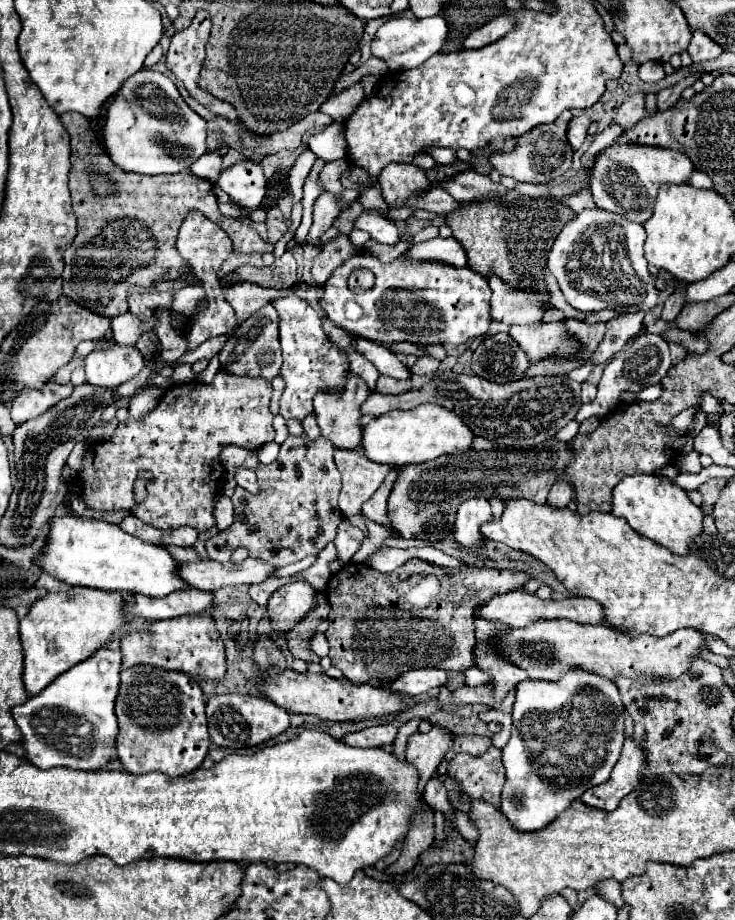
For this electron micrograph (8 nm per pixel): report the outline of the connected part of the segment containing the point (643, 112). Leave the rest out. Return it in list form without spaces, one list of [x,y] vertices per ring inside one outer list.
[[[633,93],[629,95],[623,105],[619,105],[615,109],[615,119],[613,119],[613,125],[621,125],[623,127],[623,133],[627,133],[629,129],[633,129],[641,119],[645,119],[649,113],[647,113],[647,107],[645,107],[645,93]]]

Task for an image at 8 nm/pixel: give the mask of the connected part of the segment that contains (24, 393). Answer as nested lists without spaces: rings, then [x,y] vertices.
[[[45,383],[41,389],[21,389],[17,397],[13,397],[9,403],[11,419],[19,425],[31,417],[37,417],[39,413],[47,411],[51,405],[59,403],[63,397],[69,397],[73,391],[73,385],[59,385],[59,383]]]

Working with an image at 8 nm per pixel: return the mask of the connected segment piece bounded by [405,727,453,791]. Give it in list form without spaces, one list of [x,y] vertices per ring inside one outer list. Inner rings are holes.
[[[433,727],[429,733],[415,733],[405,749],[405,759],[419,771],[417,789],[423,791],[425,783],[433,777],[439,761],[451,749],[453,735],[445,733],[443,727]]]

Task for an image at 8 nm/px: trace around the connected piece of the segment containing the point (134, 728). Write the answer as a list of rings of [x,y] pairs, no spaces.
[[[153,665],[123,669],[115,713],[119,719],[115,749],[125,771],[135,775],[161,771],[169,777],[181,777],[203,763],[211,743],[205,699],[201,687],[187,673],[157,669]]]

